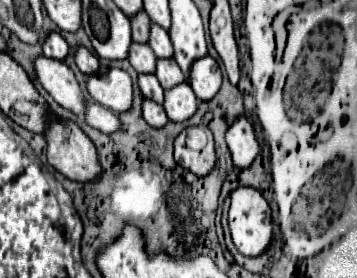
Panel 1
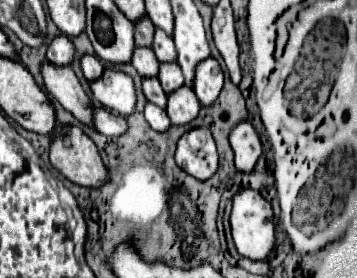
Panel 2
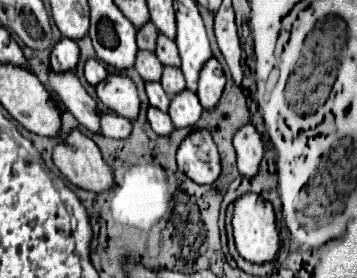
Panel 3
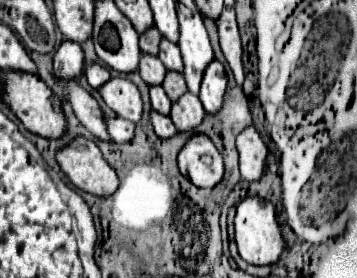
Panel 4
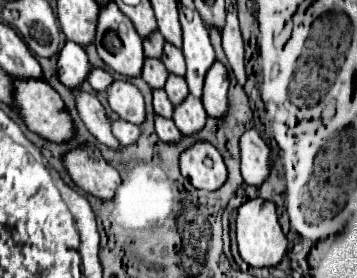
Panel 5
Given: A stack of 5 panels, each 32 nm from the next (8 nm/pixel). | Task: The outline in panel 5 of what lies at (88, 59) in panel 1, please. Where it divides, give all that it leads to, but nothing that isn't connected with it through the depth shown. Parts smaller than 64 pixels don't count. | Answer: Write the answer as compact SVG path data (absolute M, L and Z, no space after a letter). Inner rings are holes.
M90 68L88 82L90 82L90 86L92 86L94 90L104 92L104 88L106 88L112 80L114 80L114 78L112 78L110 72L106 72L106 70L102 70L102 68Z

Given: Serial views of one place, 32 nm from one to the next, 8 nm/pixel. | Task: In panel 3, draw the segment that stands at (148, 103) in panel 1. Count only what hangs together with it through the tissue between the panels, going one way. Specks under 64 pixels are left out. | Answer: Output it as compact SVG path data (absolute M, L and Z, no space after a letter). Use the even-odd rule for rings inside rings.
M148 106L148 110L146 110L146 118L148 118L152 130L154 130L156 134L160 134L160 136L162 136L162 134L170 134L170 132L174 130L174 126L172 126L172 122L170 122L170 116L168 116L166 112L158 110L158 108Z

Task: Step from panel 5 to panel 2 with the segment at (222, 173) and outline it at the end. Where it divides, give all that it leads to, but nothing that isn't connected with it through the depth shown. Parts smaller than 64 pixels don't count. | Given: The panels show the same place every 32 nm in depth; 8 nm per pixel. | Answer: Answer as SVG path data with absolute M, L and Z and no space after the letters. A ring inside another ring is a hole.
M192 128L176 144L176 164L198 180L208 180L218 170L216 144L208 128Z

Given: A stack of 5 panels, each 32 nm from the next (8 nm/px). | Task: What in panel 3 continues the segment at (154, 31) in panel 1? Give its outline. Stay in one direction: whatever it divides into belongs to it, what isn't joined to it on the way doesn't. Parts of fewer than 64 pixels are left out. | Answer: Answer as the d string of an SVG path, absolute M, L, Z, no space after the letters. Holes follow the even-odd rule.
M158 32L158 38L156 38L156 56L164 66L180 66L180 56L174 40L170 40L162 32Z

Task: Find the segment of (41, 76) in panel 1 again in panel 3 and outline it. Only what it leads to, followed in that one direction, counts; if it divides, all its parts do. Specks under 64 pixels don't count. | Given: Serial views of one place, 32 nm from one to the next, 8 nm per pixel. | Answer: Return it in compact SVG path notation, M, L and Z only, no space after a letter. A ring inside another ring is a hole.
M48 70L48 88L84 128L88 128L94 134L100 134L96 100L82 88L78 76L72 70L68 72Z

